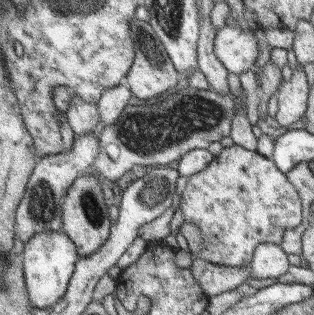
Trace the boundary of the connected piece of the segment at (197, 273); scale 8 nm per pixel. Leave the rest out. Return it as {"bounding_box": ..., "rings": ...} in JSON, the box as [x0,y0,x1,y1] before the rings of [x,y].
{"bounding_box":[188,258,249,298],"rings":[[[195,258],[188,269],[207,298],[229,291],[244,281],[249,281],[249,268],[245,266],[241,268],[219,266],[201,258]]]}

